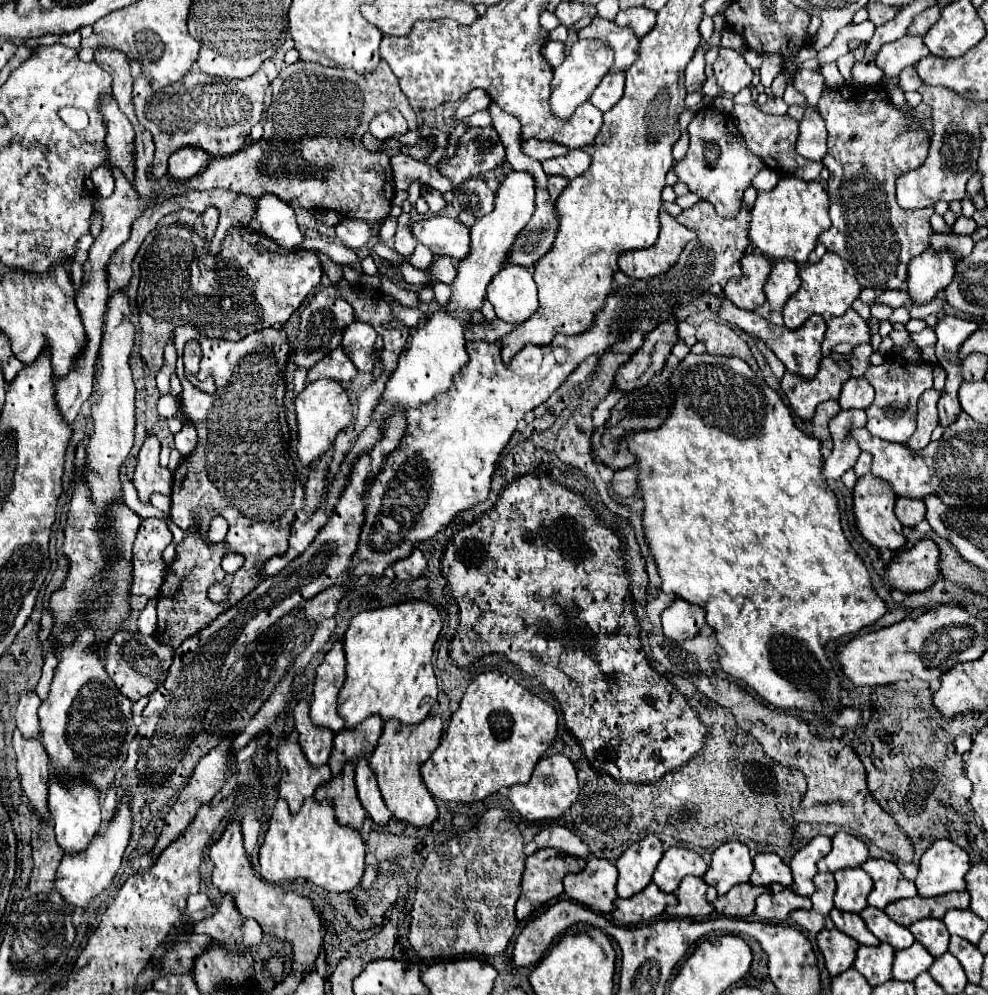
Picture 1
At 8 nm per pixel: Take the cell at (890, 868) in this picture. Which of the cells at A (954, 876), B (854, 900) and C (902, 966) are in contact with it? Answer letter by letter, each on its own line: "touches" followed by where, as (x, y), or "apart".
A: touches (916, 888)
B: touches (872, 883)
C: apart

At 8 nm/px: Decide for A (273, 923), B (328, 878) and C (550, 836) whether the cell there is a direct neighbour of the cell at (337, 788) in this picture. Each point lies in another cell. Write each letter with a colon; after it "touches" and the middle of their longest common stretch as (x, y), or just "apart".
A: apart
B: touches (335, 813)
C: apart

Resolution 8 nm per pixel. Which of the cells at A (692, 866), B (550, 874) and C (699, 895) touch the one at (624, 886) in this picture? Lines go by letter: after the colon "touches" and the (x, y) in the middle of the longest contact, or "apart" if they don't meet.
A: touches (656, 865)
B: apart
C: apart

